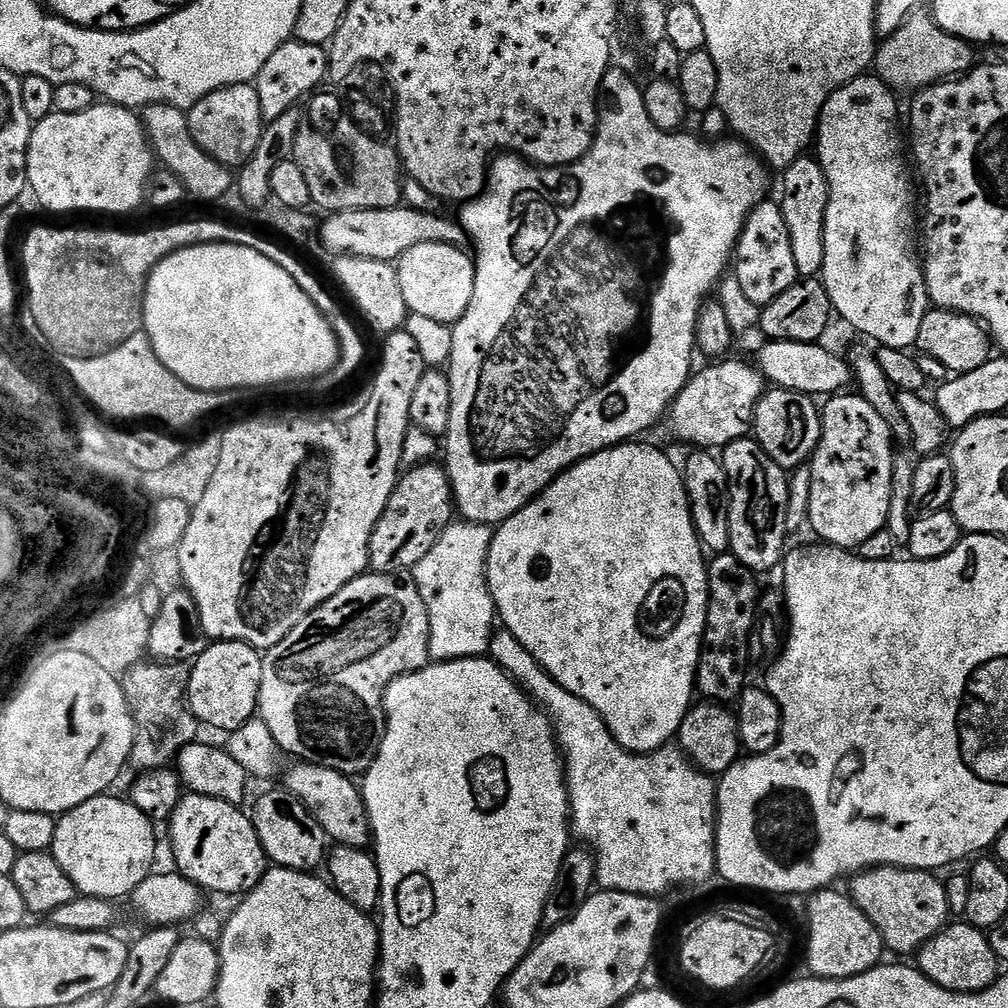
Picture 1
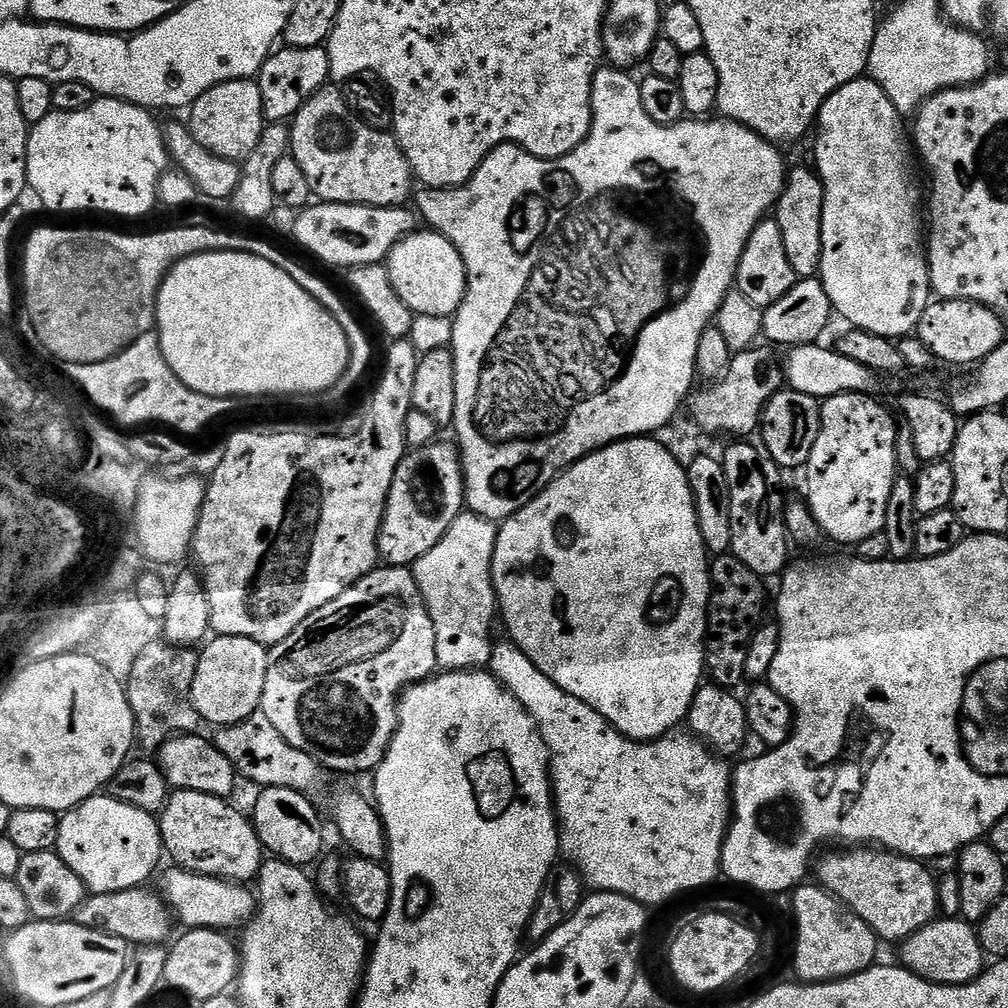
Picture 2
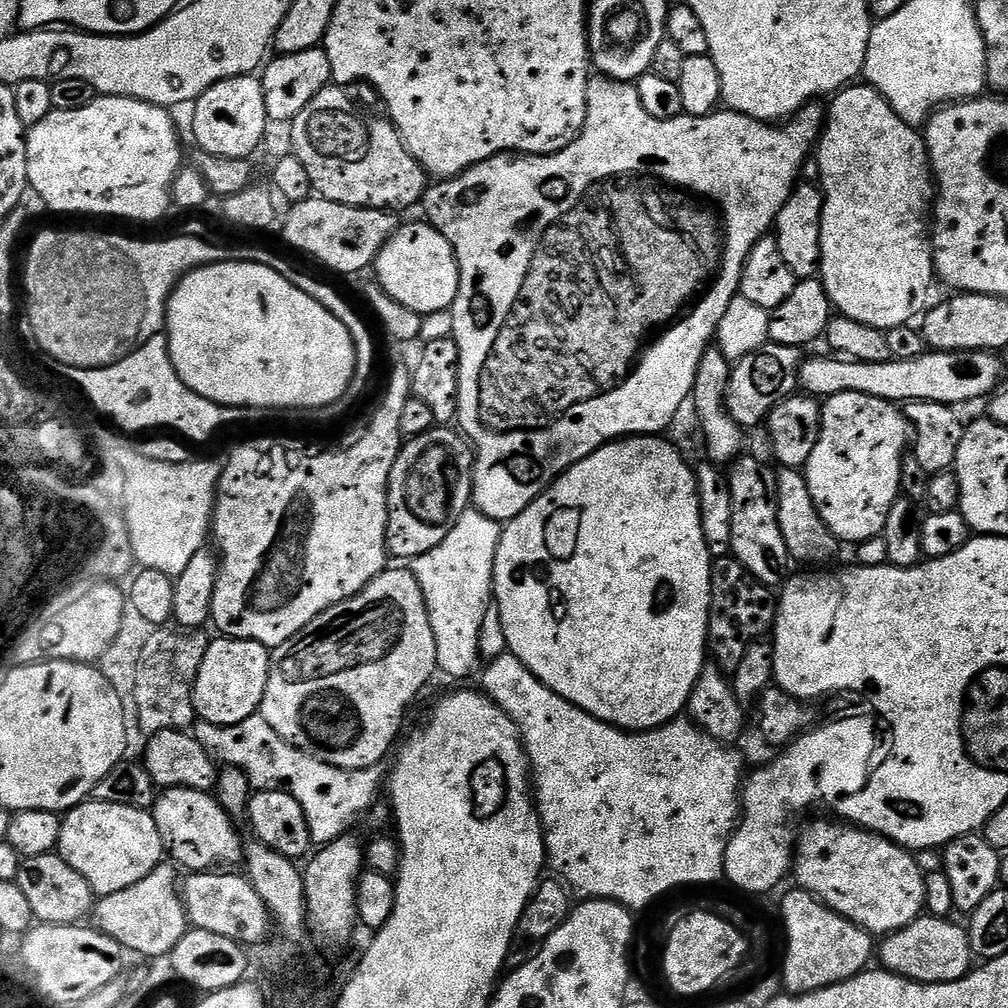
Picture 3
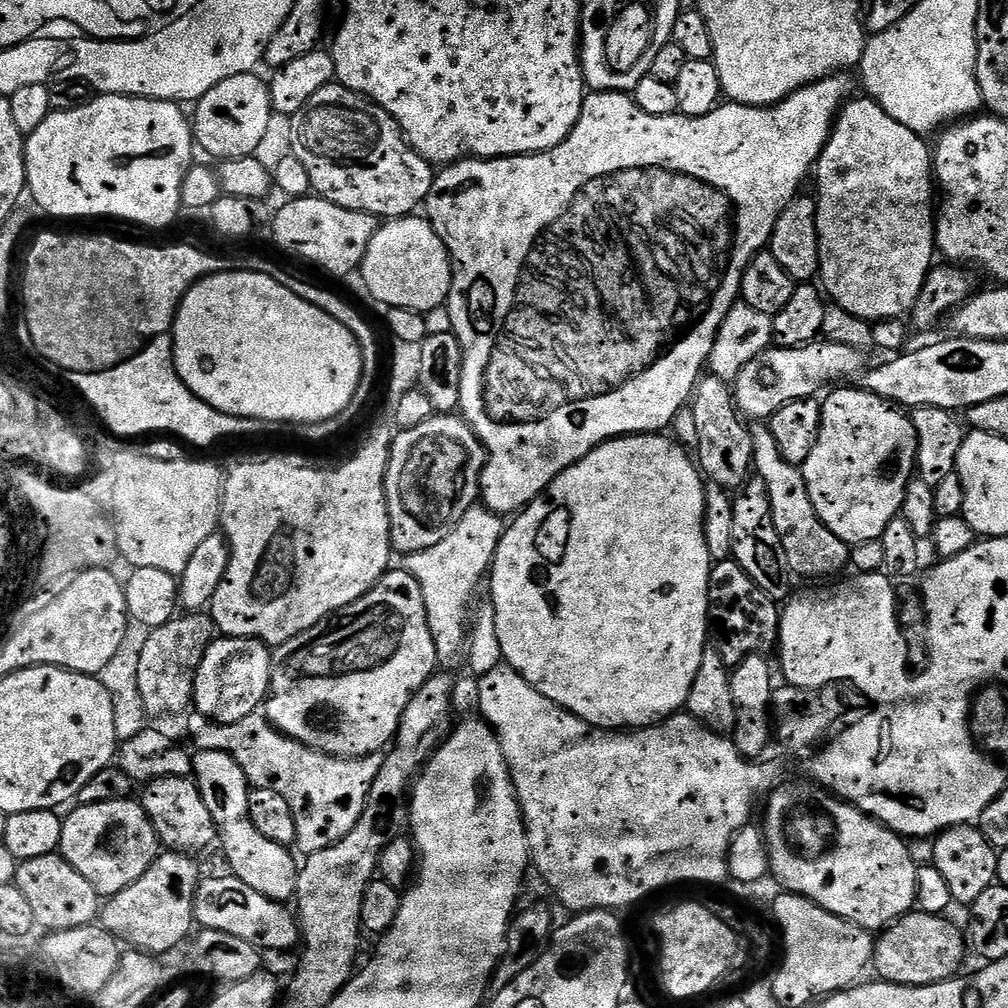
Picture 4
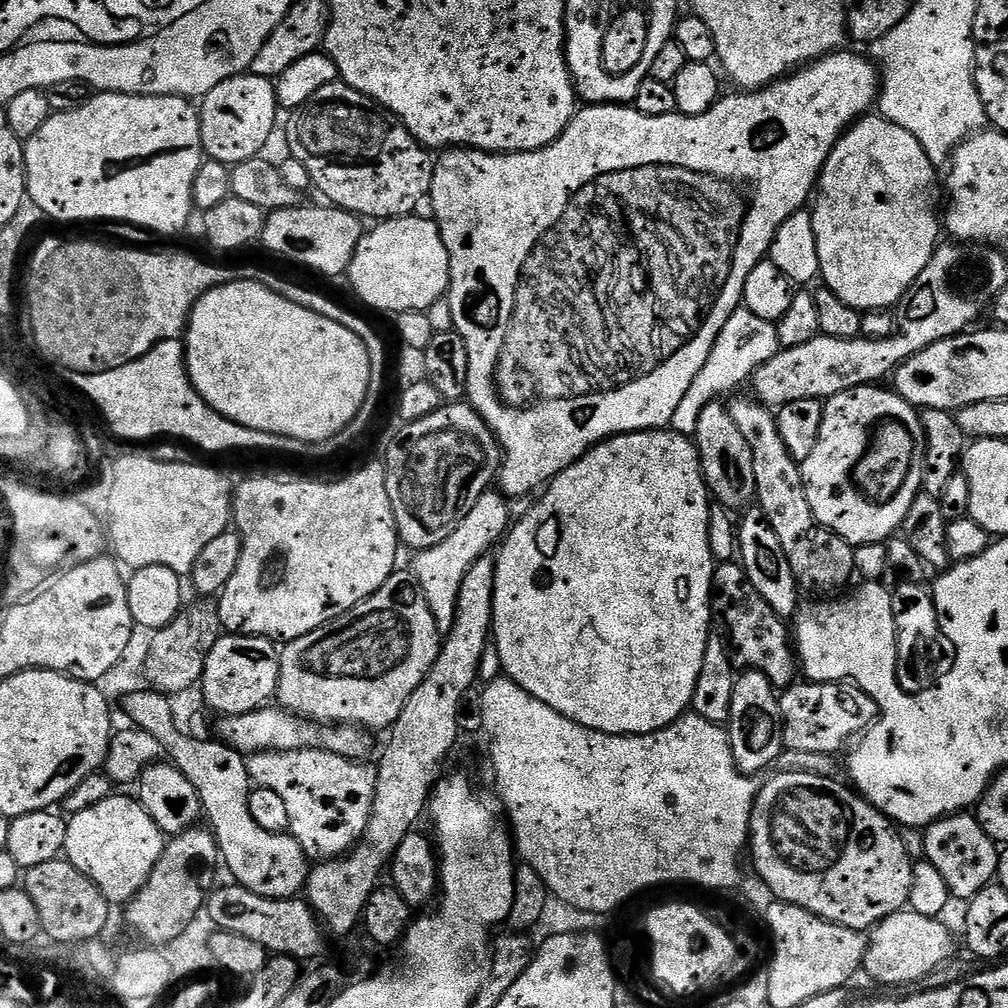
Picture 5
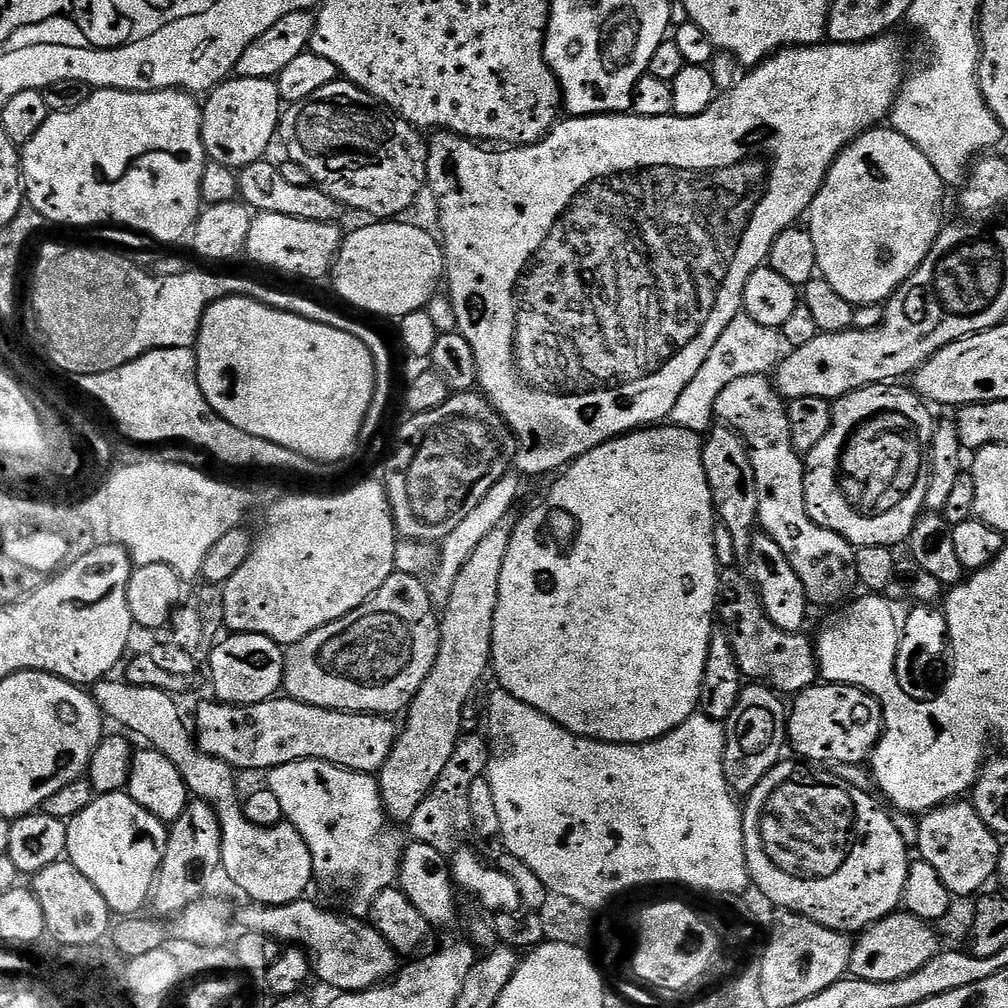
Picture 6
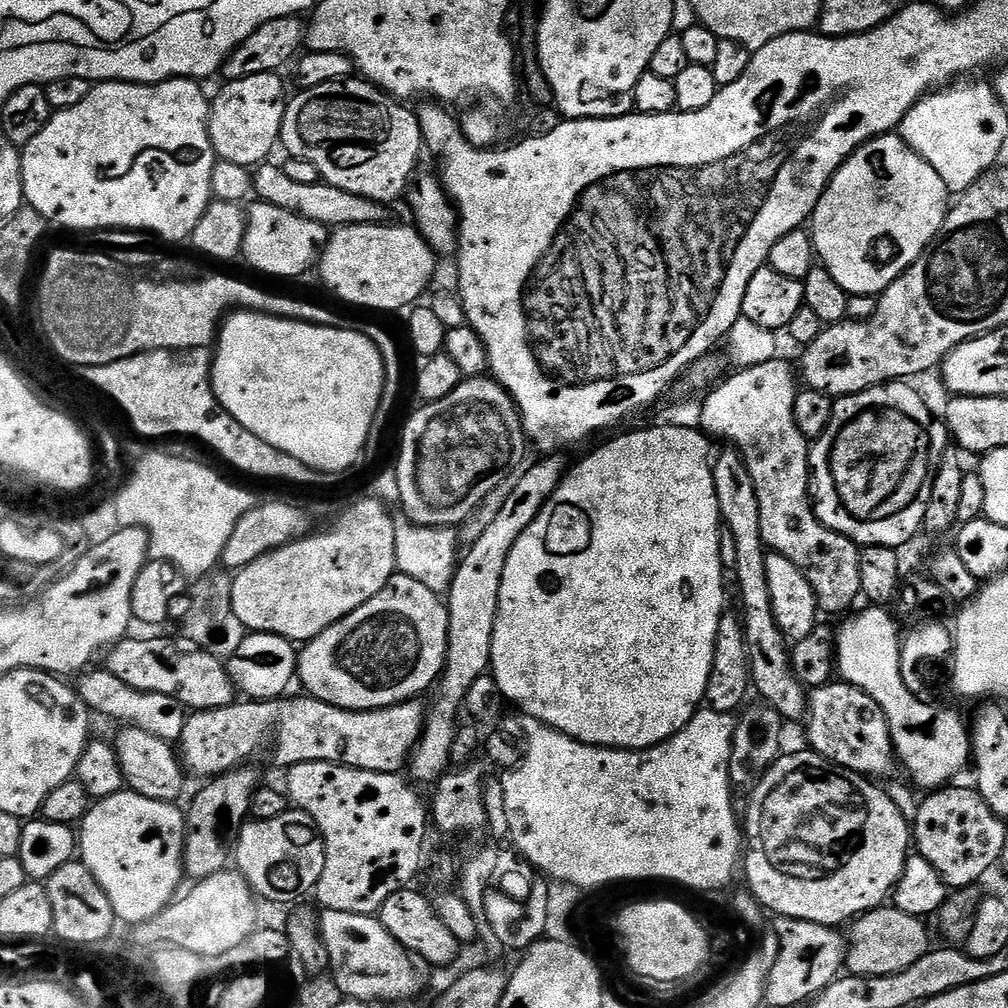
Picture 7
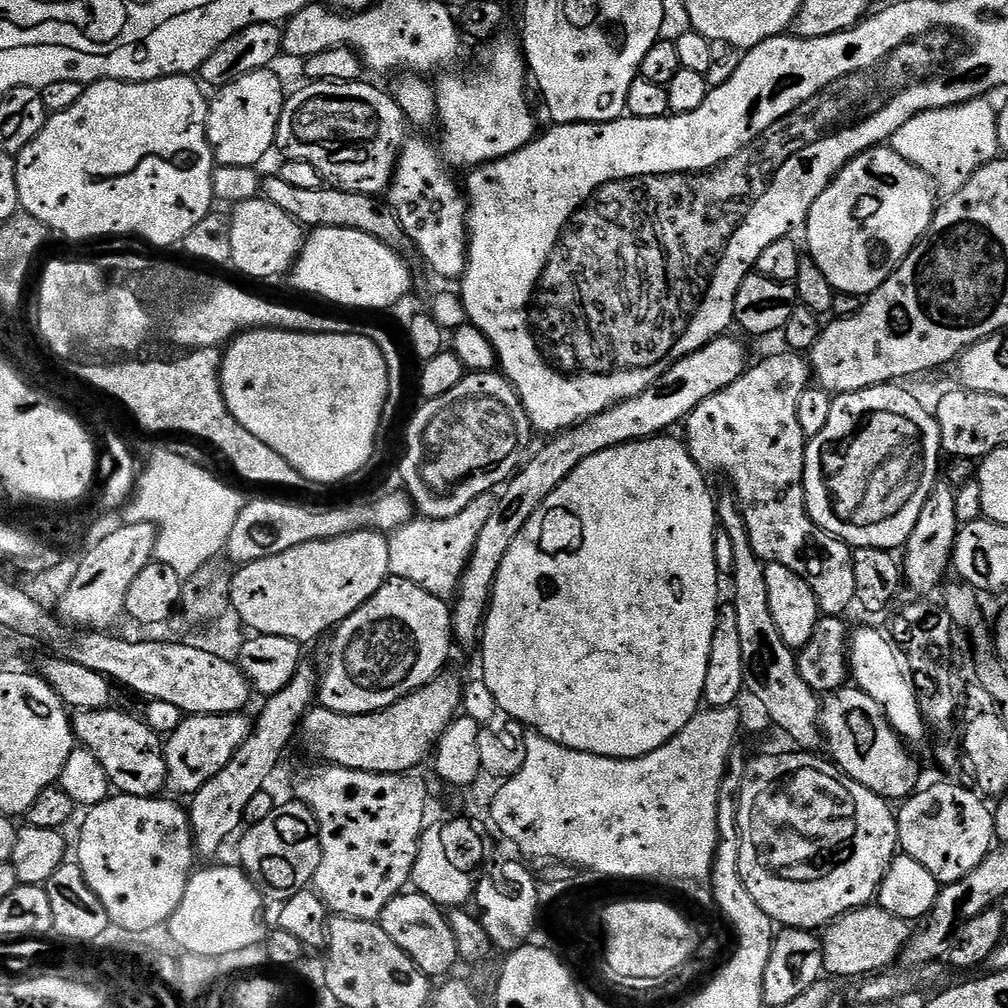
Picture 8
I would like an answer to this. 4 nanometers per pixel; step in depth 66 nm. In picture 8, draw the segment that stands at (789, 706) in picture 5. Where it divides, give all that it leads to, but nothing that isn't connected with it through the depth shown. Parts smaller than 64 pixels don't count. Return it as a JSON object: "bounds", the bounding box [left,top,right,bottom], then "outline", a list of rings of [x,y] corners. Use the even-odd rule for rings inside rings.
{"bounds":[820,686,921,802],"outline":[[[845,686],[823,697],[820,730],[832,763],[866,790],[889,802],[903,802],[917,791],[921,783],[919,762],[908,753],[909,745],[888,725],[878,702],[861,688]]]}

